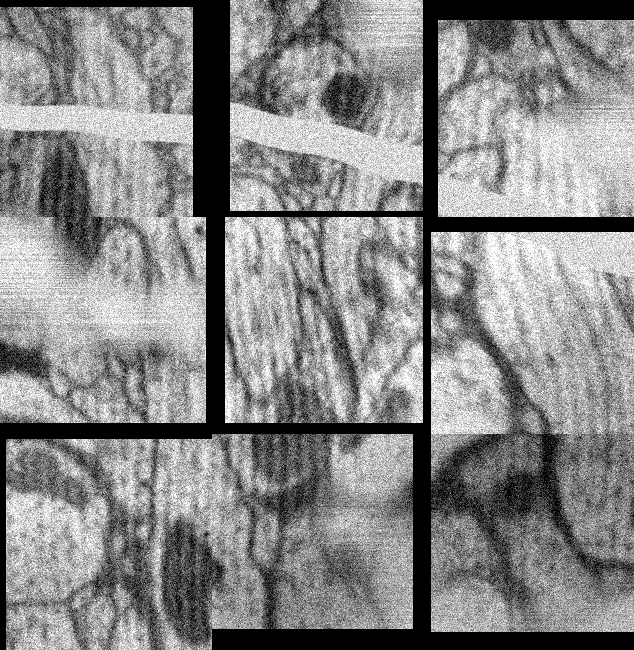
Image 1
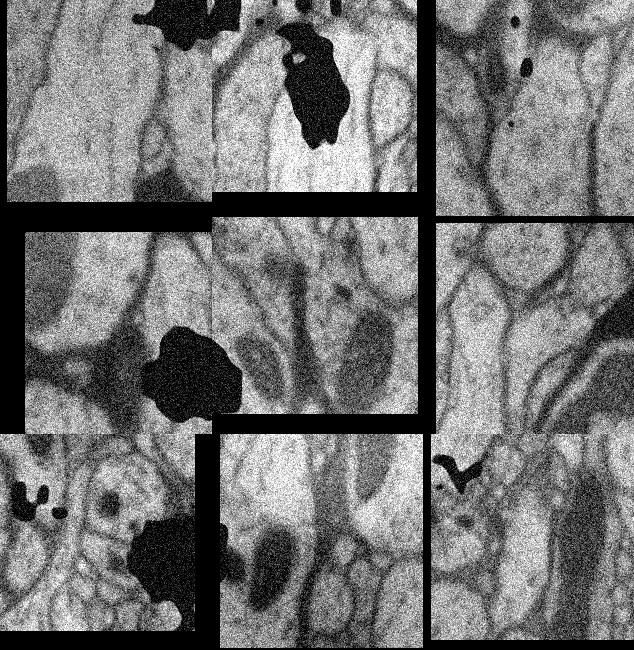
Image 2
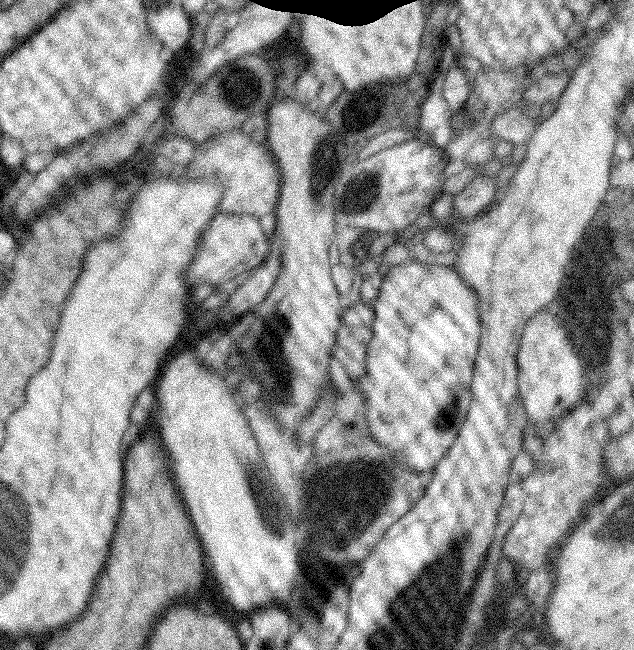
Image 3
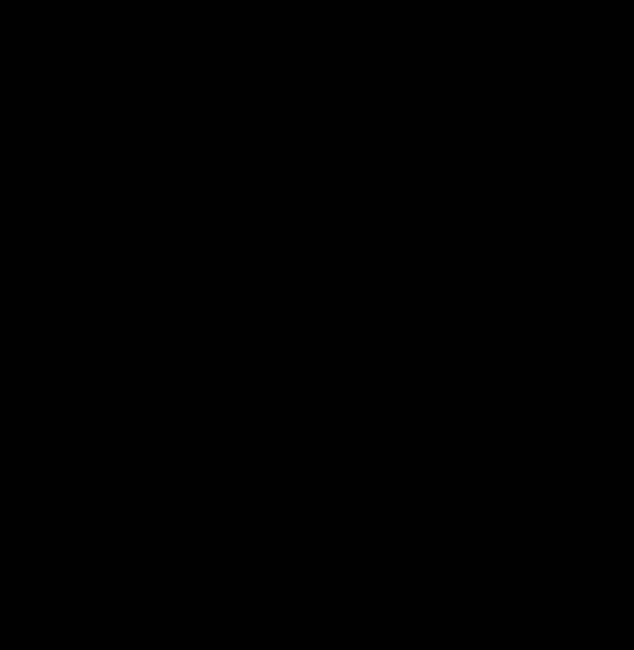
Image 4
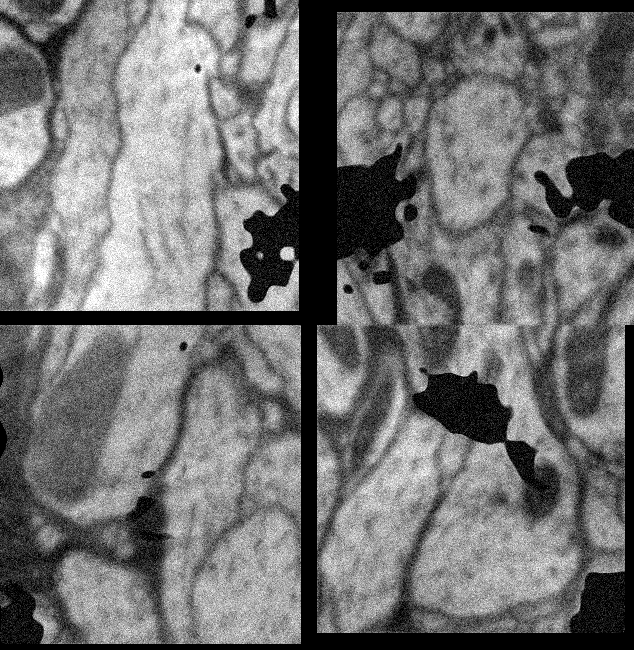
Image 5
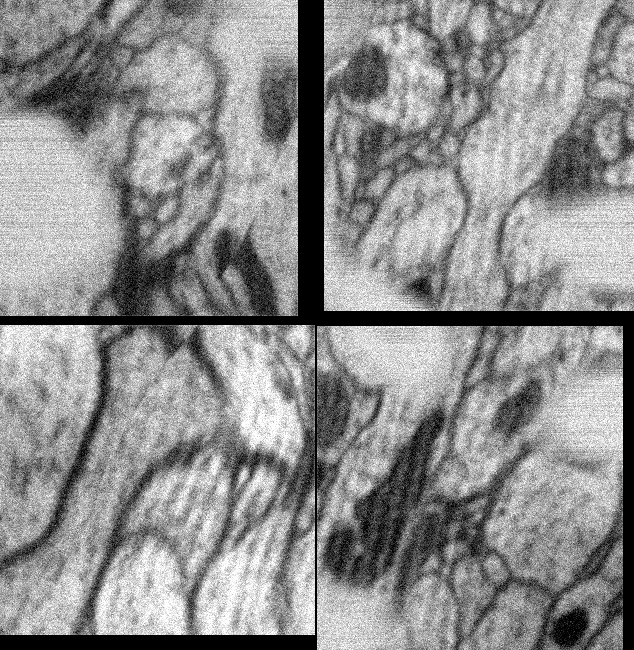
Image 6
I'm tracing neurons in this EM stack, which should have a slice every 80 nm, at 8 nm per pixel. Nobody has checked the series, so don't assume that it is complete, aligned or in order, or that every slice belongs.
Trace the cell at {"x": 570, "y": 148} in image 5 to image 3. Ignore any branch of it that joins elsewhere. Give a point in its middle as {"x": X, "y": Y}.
{"x": 548, "y": 376}

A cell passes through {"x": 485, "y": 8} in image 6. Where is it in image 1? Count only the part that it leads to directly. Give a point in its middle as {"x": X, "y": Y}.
{"x": 159, "y": 56}

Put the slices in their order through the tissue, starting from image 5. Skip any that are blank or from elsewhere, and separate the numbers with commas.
5, 2, 1, 3, 6

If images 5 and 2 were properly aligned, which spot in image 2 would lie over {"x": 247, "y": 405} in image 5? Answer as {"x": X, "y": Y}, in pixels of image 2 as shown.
{"x": 207, "y": 258}

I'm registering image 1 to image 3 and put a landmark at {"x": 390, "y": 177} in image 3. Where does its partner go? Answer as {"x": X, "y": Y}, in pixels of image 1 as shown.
{"x": 317, "y": 76}

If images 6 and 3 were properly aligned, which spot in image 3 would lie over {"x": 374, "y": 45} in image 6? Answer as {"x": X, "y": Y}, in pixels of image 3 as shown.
{"x": 375, "y": 169}

